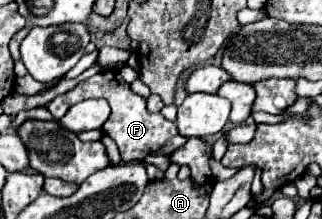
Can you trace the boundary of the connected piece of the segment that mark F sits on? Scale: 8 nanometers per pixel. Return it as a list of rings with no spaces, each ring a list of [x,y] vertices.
[[[105,70],[105,72],[99,72],[83,82],[79,82],[73,90],[65,92],[63,96],[57,96],[55,100],[51,100],[47,104],[47,110],[53,114],[55,120],[61,120],[65,116],[65,112],[77,104],[77,102],[83,102],[87,98],[105,98],[111,106],[111,116],[109,120],[103,124],[103,132],[109,134],[119,152],[121,152],[121,160],[123,162],[135,162],[135,160],[143,160],[147,154],[151,152],[161,152],[161,154],[171,154],[175,148],[179,148],[181,144],[187,142],[185,136],[179,134],[177,126],[169,120],[165,120],[161,116],[161,112],[149,112],[147,110],[147,102],[145,98],[137,96],[129,84],[121,78],[119,70]]]

